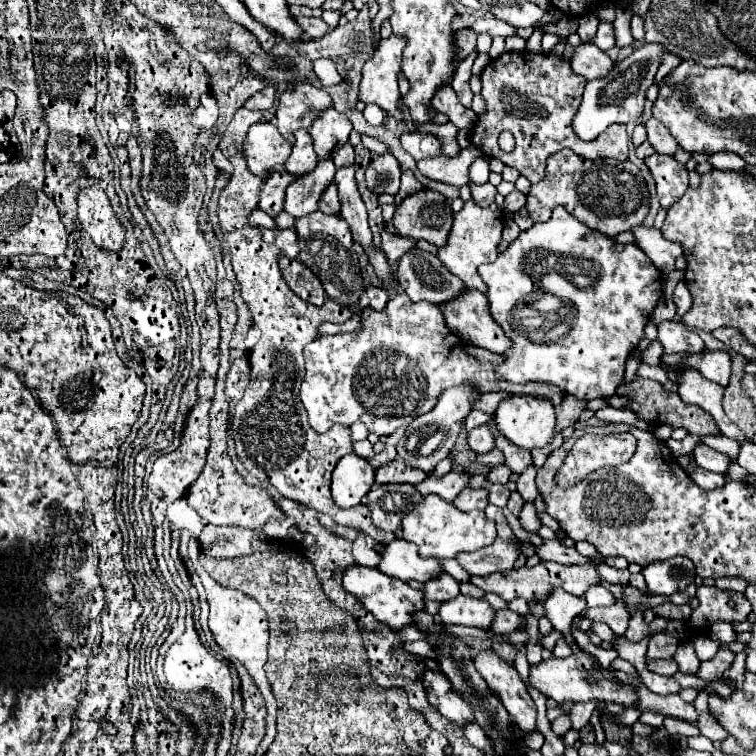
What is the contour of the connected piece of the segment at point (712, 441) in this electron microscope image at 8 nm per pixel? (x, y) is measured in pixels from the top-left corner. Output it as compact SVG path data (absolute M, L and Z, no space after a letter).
M702 436L700 438L706 445L726 454L732 460L736 460L740 450L739 442L725 436Z

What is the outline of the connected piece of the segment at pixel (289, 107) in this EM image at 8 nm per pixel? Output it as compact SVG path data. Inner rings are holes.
M308 80L294 84L292 88L284 90L278 98L278 110L276 110L276 126L282 132L282 136L292 142L294 132L298 128L310 128L314 124L314 118L322 110L328 110L332 106L332 98L320 90L314 88Z

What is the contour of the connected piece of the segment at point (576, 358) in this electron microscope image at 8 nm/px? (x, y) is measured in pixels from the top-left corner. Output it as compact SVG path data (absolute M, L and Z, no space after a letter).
M558 206L552 214L552 218L548 222L542 224L534 224L532 228L520 232L520 236L504 250L498 254L498 258L492 264L482 264L478 268L482 280L488 284L488 300L490 300L490 312L492 318L504 328L506 336L510 340L514 340L514 346L506 352L508 360L498 366L498 376L514 382L514 384L526 384L526 382L550 382L560 386L562 390L566 390L568 394L580 398L580 400L592 400L592 398L606 398L606 396L614 396L616 388L622 382L624 376L624 368L626 368L626 360L628 356L636 350L638 342L644 338L644 326L650 320L652 310L656 308L658 300L664 294L664 276L656 270L656 266L650 262L650 258L646 258L646 254L636 246L636 244L618 244L612 238L606 238L606 234L598 234L596 230L586 228L584 222L578 222L572 214L566 212L564 206Z

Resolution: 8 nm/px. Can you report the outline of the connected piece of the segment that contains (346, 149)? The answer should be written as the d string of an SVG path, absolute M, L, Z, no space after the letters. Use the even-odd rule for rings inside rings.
M346 142L334 156L334 164L336 166L344 166L344 164L352 164L354 162L354 148L350 142Z

